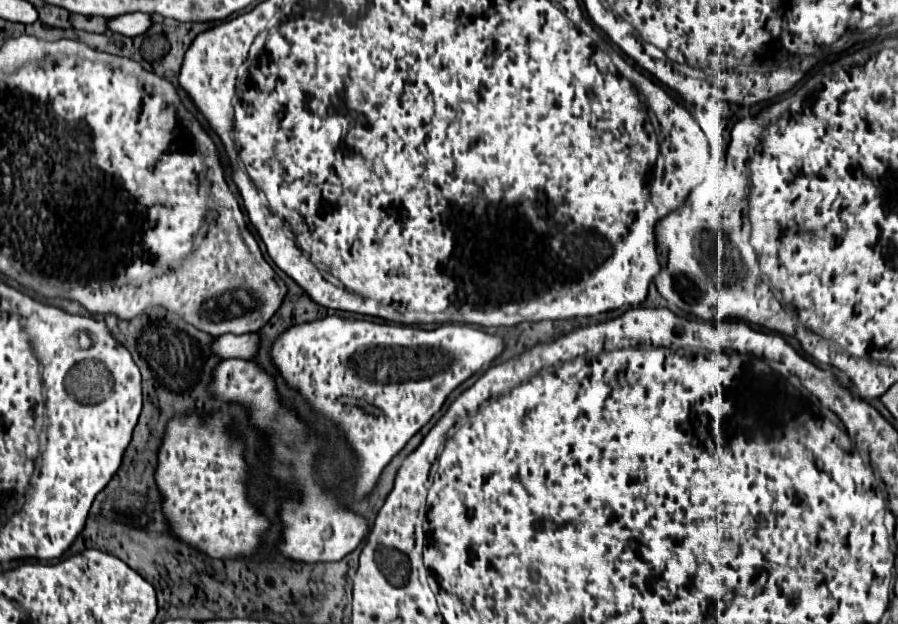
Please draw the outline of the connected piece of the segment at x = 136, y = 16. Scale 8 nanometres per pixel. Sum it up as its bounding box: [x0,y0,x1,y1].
[107,13,151,37]

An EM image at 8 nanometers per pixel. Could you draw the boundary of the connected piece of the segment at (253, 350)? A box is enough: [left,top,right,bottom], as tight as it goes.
[213,333,259,359]

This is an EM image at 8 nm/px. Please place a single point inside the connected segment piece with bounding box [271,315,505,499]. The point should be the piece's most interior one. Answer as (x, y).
(380, 383)

